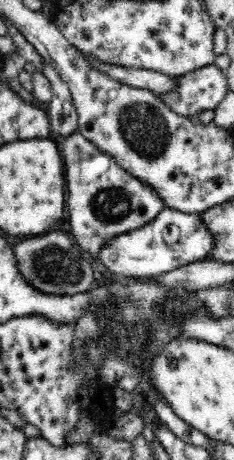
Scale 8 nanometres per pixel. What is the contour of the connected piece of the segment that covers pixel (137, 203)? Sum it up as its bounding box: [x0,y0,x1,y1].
[61,134,167,263]

